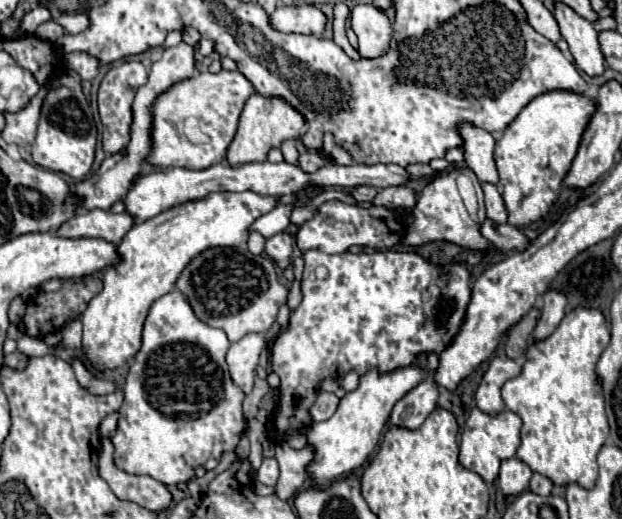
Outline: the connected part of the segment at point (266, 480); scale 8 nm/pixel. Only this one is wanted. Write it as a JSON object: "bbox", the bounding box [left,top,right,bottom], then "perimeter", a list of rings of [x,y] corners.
{"bbox":[257,457,279,487],"perimeter":[[[273,457],[271,459],[263,459],[263,465],[257,471],[257,481],[263,483],[263,485],[275,487],[277,479],[279,479],[279,465],[277,465],[277,461]]]}

